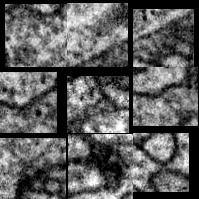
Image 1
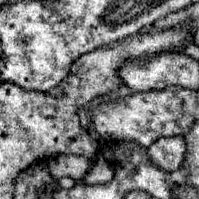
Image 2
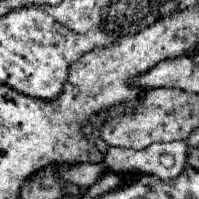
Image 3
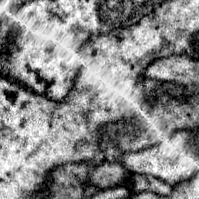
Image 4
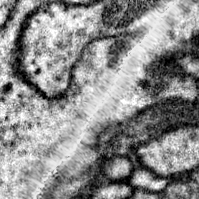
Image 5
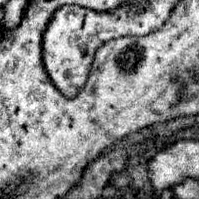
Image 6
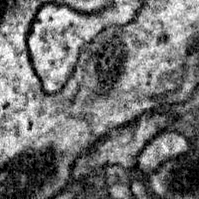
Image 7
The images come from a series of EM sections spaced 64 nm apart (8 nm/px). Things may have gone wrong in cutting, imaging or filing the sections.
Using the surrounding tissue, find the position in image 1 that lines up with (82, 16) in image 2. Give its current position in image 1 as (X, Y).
(72, 26)

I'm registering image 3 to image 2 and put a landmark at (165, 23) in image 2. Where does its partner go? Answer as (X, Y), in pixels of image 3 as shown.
(160, 28)

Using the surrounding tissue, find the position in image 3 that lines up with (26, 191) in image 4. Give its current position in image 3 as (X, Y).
(21, 188)

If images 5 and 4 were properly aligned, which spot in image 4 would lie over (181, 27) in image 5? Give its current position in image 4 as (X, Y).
(173, 29)

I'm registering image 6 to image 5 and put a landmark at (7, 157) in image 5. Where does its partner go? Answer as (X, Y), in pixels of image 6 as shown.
(17, 156)

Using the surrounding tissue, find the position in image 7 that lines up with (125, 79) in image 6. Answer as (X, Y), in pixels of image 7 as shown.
(107, 73)

